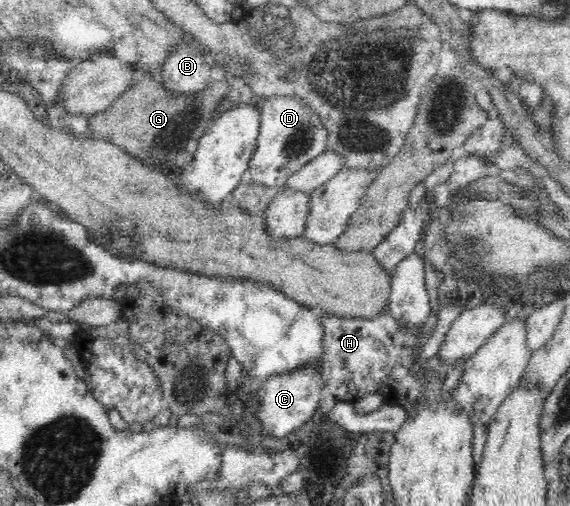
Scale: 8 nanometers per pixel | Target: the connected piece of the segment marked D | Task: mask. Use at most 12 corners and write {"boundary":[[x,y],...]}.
{"boundary":[[297,91],[260,101],[242,180],[282,187],[327,150],[322,112]]}

